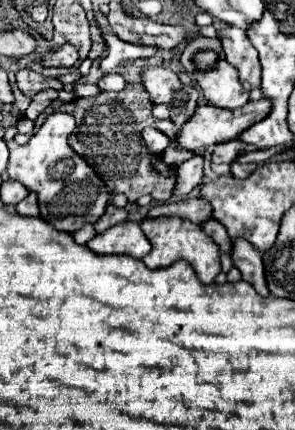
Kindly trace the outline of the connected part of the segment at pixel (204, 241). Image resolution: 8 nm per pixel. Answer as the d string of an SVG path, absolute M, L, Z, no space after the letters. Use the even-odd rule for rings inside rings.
M145 218L139 226L153 244L153 250L143 258L145 266L165 268L167 264L173 264L177 260L187 260L203 284L213 284L215 276L221 272L219 248L209 236L205 236L205 232L197 224L181 218Z

